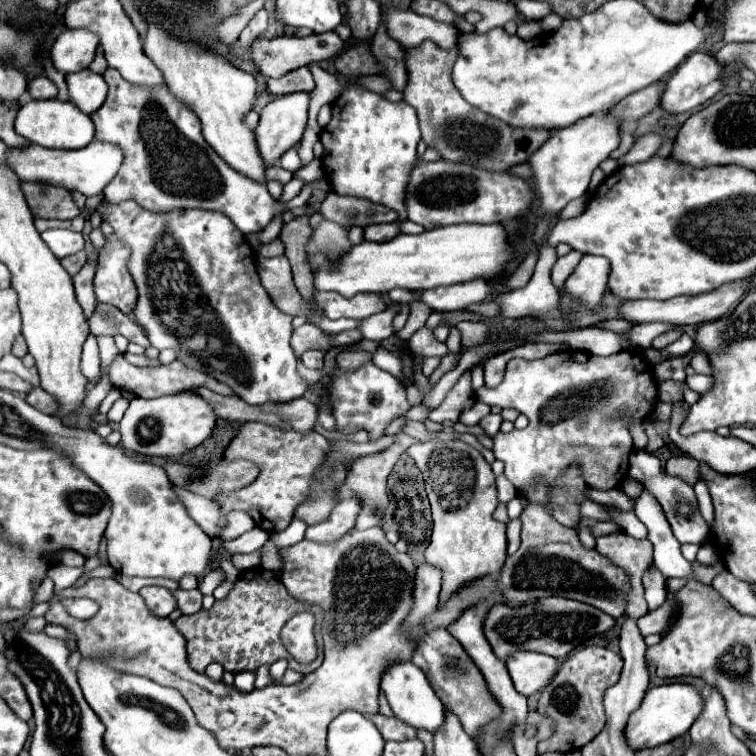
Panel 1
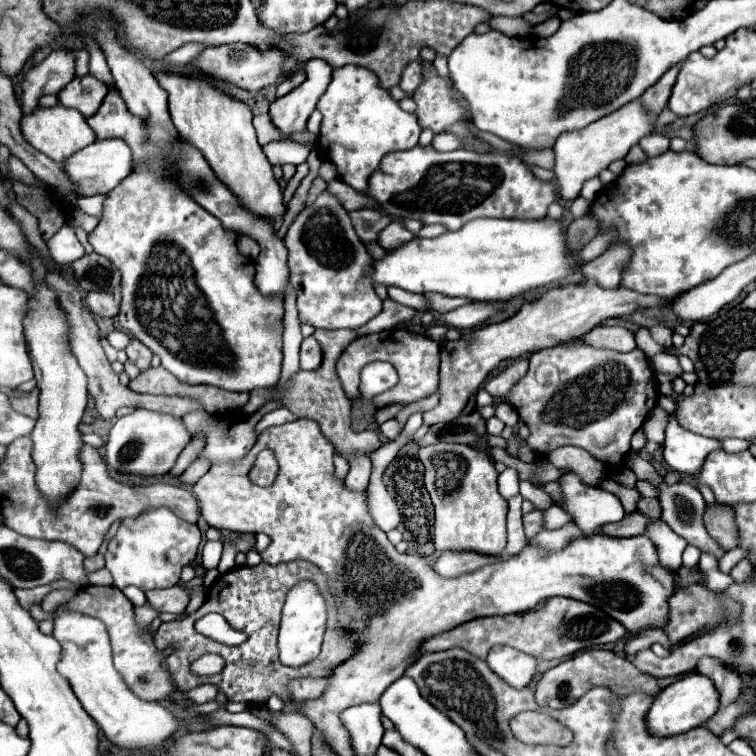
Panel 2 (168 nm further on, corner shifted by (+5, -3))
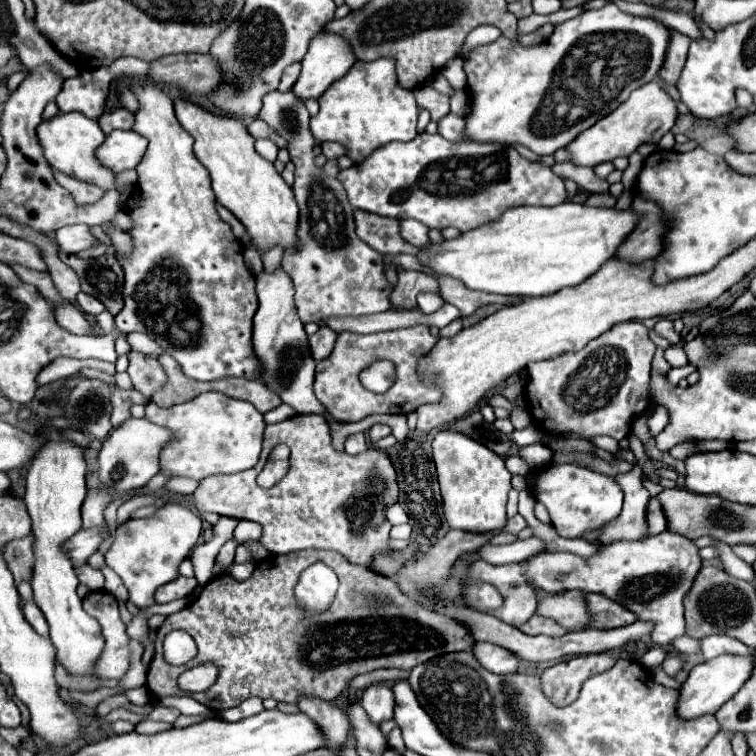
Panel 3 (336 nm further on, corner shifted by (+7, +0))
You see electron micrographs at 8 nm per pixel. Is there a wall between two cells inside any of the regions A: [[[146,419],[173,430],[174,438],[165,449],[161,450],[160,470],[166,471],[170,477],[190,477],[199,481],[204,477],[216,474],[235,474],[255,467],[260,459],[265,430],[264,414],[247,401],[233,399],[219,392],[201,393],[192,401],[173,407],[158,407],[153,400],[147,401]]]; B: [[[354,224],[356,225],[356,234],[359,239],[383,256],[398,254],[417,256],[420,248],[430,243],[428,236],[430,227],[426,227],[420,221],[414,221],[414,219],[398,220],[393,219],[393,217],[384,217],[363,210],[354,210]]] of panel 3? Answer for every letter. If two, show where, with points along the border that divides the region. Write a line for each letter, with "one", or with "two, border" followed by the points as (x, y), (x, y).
A: one
B: two, border (399, 220), (399, 235), (408, 244), (419, 248)

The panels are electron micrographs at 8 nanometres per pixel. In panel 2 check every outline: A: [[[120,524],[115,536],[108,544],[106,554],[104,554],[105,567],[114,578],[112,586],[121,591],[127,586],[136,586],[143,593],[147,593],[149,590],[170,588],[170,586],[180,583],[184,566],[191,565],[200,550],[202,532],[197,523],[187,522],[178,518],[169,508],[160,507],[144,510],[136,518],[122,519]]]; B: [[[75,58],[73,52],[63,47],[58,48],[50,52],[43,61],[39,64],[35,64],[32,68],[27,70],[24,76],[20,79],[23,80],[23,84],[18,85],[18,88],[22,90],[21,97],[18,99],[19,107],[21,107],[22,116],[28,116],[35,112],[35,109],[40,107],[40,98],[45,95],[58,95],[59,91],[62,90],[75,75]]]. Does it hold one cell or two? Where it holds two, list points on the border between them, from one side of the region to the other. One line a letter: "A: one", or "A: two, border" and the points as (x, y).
A: one
B: one

